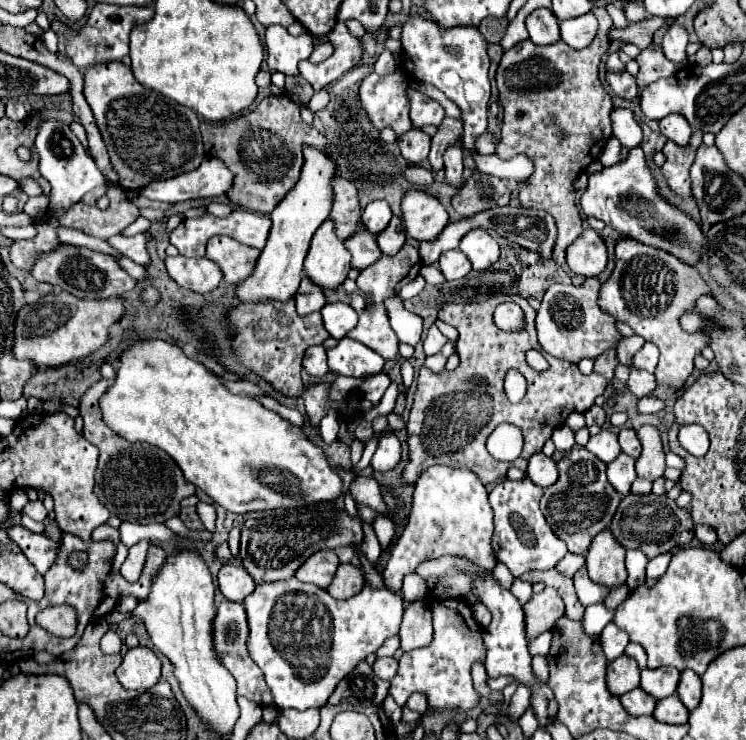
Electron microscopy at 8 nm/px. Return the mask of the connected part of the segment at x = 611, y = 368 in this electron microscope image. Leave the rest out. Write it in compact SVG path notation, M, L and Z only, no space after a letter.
M609 348L609 352L603 352L601 356L597 356L597 360L595 360L595 372L601 374L601 376L605 376L607 380L613 380L617 364L619 364L619 360L615 356L615 348Z

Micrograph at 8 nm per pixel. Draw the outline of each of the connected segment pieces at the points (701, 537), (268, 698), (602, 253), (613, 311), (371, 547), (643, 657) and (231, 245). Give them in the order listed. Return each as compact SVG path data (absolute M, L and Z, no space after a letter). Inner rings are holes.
M699 524L699 526L695 528L695 536L697 536L697 540L703 542L703 544L715 544L715 542L717 542L717 532L713 532L713 528L709 528L709 526L705 526L705 524Z
M225 600L219 608L217 608L217 616L213 620L213 642L215 642L215 652L221 660L221 664L235 676L237 680L237 694L245 696L261 706L271 706L273 704L273 696L269 692L269 686L263 680L263 674L259 672L259 666L249 658L247 652L247 636L249 636L249 628L247 628L247 616L245 616L245 608L239 602L229 602Z
M585 230L567 248L567 266L575 274L599 276L607 266L607 248L599 232Z
M617 238L615 242L615 268L607 282L601 284L599 308L609 312L615 320L621 320L633 328L635 334L643 336L647 342L653 342L661 356L655 368L657 384L683 386L693 372L693 358L709 346L709 334L699 330L695 334L685 332L679 324L679 318L685 312L695 310L695 300L699 296L711 294L707 282L699 272L675 256L645 246L631 238Z
M373 528L365 532L365 540L363 540L363 544L355 546L355 550L363 552L363 554L369 558L369 562L373 562L373 564L379 560L381 546L379 546L379 540L377 540L377 536L375 536L375 530L373 530Z
M629 642L627 648L625 648L625 654L631 656L631 658L635 658L637 664L639 664L639 668L645 668L645 666L647 666L647 654L645 654L645 650L643 650L639 644Z
M215 236L207 242L207 258L221 268L223 278L229 284L239 284L251 276L259 254L259 250L227 236Z

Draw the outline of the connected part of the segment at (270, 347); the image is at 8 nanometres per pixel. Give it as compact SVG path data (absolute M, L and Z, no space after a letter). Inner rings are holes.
M289 298L287 302L277 302L277 300L243 302L231 310L229 320L233 324L233 340L235 340L235 350L241 364L247 366L257 376L271 382L275 390L287 396L303 398L307 418L313 426L317 426L329 406L327 402L329 384L315 384L309 388L303 386L301 371L304 351L301 351L301 348L309 348L311 344L325 342L329 338L329 332L325 332L321 314L313 312L309 316L297 316L295 300Z

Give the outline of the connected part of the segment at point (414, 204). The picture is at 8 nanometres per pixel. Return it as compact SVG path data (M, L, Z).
M409 190L401 208L407 236L415 238L417 242L435 240L449 222L449 214L441 202L423 190Z

